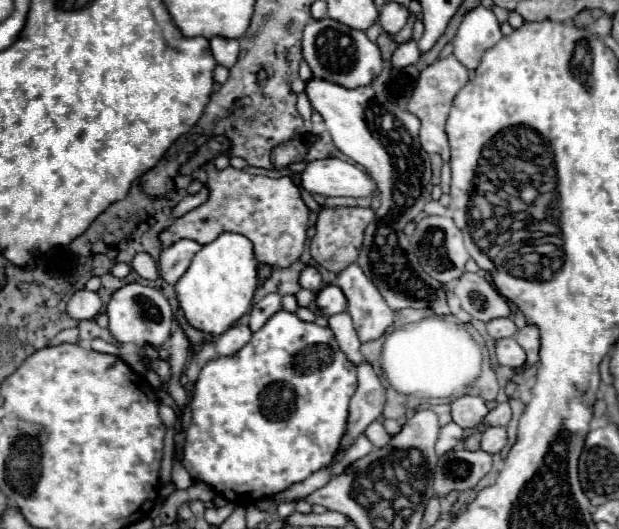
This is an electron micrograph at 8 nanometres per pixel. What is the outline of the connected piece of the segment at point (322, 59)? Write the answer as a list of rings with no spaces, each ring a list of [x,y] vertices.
[[[321,18],[311,20],[303,30],[303,58],[307,60],[313,76],[331,80],[345,88],[357,88],[371,84],[371,80],[383,70],[383,60],[377,44],[373,44],[365,32],[353,30],[337,20]]]

